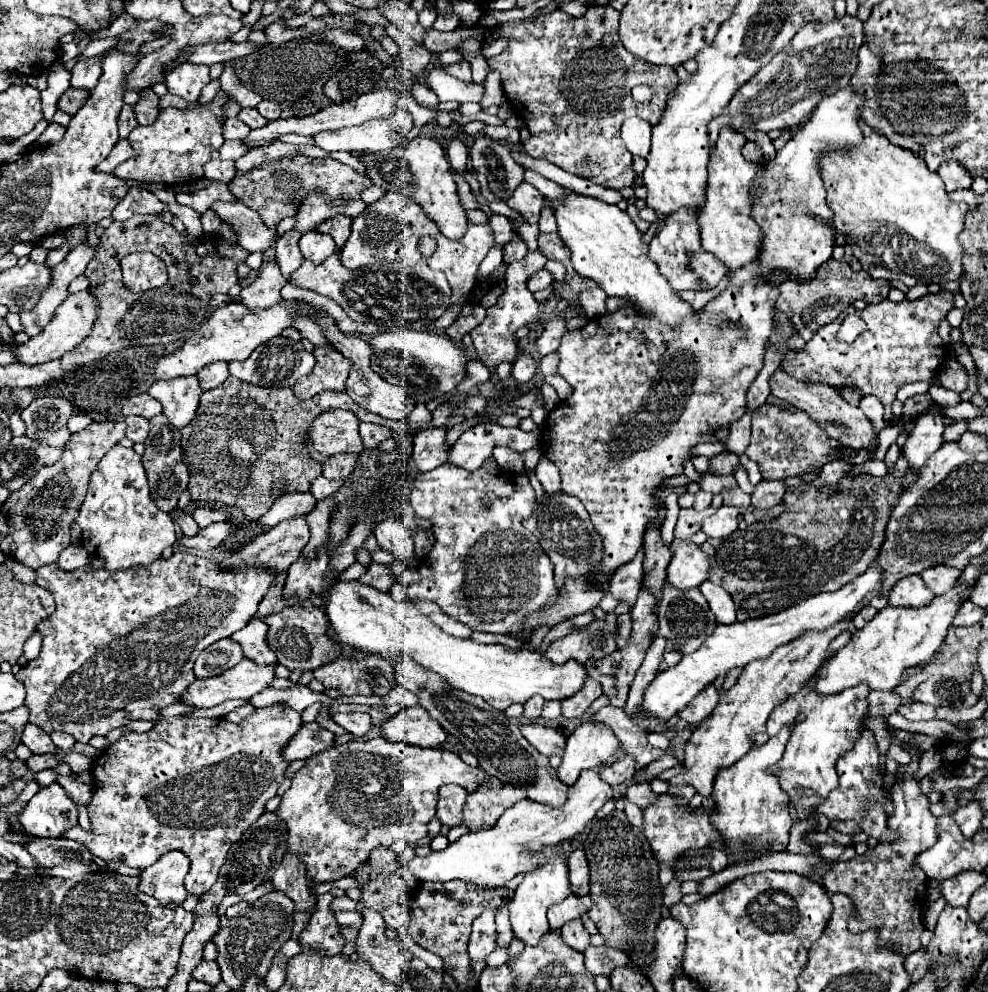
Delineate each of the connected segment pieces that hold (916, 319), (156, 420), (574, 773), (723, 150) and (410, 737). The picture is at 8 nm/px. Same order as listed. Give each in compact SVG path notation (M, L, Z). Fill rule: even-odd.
M940 291L936 295L928 293L916 301L904 299L900 303L892 303L884 299L876 305L868 305L860 313L868 327L854 343L842 343L838 339L830 339L830 335L826 335L826 339L816 333L802 351L788 355L784 371L798 381L826 383L836 389L852 387L858 389L862 397L874 395L884 405L884 419L890 421L894 417L892 403L896 401L896 393L902 385L916 381L926 381L928 385L938 383L936 375L946 359L946 347L938 335L938 325L952 307L950 291Z
M164 415L152 417L150 419L150 433L146 439L146 451L142 455L142 463L148 475L148 483L150 483L150 495L154 499L154 503L158 505L158 509L162 511L172 511L178 503L178 497L182 495L182 491L186 491L188 487L188 469L182 461L182 449L180 449L180 431L174 429L174 425L170 425L170 421L166 421Z
M582 723L568 739L562 755L562 763L556 769L562 783L568 787L574 785L580 771L592 769L604 761L608 761L616 749L618 739L614 737L612 729L606 725L594 725L594 723Z
M724 127L720 131L720 137L710 153L706 201L704 207L696 213L702 231L702 249L706 253L712 253L716 259L720 259L728 271L758 261L762 253L762 229L752 217L752 209L754 209L752 181L756 175L764 171L764 167L758 163L750 163L742 157L740 149L744 143L746 137L742 133L730 127Z
M414 705L410 709L402 709L398 715L386 719L380 725L382 737L388 741L404 741L416 747L438 747L446 739L446 731L430 719L426 709Z

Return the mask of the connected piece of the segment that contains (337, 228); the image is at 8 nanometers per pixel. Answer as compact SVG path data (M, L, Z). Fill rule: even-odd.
M338 215L338 217L332 217L330 221L322 221L322 225L318 225L318 231L332 235L340 249L346 243L346 239L350 237L350 223L352 223L350 217Z

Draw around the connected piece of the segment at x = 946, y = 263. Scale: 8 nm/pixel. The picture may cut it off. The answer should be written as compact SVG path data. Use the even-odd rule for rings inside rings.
M860 123L860 127L864 131L862 145L856 145L848 151L822 155L820 173L826 185L828 205L834 213L835 229L846 235L856 259L862 263L864 271L868 271L872 277L900 279L908 287L914 287L916 283L930 285L952 279L958 281L964 275L962 267L964 249L958 241L958 235L962 233L966 213L970 211L968 205L962 203L954 205L944 189L940 175L936 171L930 171L918 155L898 145L892 145L884 135L876 133L866 123ZM882 225L892 227L892 233L886 233L884 241L878 247L872 247L872 237L880 233L878 228Z

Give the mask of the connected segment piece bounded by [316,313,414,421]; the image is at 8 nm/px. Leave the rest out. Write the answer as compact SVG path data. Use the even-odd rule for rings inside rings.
M318 313L316 315L316 321L320 323L326 339L344 355L348 357L353 363L353 367L350 370L348 379L345 384L345 391L364 409L372 411L372 413L378 413L386 419L394 419L394 421L406 421L412 407L414 407L414 401L400 389L400 387L394 387L390 385L388 381L382 381L382 377L378 377L374 371L372 371L370 364L370 356L372 356L373 350L366 341L360 341L356 335L344 335L332 317L328 317L326 313Z

